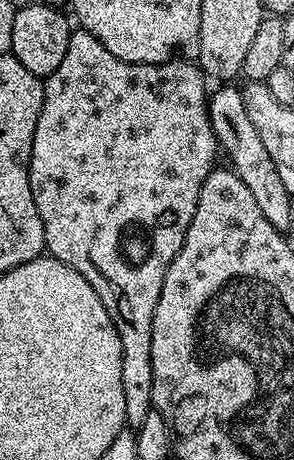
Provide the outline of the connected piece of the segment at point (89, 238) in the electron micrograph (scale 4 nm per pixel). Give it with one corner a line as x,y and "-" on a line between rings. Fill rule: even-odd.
86,30
72,31
69,38
69,50
65,50
65,58
61,58
61,66
57,66
57,70
53,70
53,74
49,74
45,78
43,85
43,105
41,106
41,114
37,118
37,130
33,134
33,150
31,151
31,161
29,162
29,186
33,190
33,202
37,202
37,214
41,214
41,222
45,230
45,242
47,243
46,251
54,256
56,260
65,262
73,270
77,270
77,274
81,274
89,282
89,286
93,286
93,290
97,290
97,294
101,298
101,302
105,306
105,310
109,314
109,318
113,318
117,334
121,338
121,390
125,390
125,421
132,429
139,428
141,422
145,422
145,418
153,410
151,407
151,399
153,398
153,358
151,357
151,343
153,342
153,314
157,310
157,298
161,298
161,282
165,282
165,270
169,270
169,266
173,262
173,258
181,250
181,246
185,242
185,234
189,230
189,222
193,222
193,210
197,210
197,198
201,194
201,186
205,182
205,178
216,167
215,152
217,156
217,145
215,135
213,134
213,126
209,122
209,114
207,113
207,101
209,99
208,81
205,79
204,73
200,71
194,63
186,60
170,60
167,64
130,64
121,58
117,58
113,54
109,54
109,50
105,50
105,46
95,35

